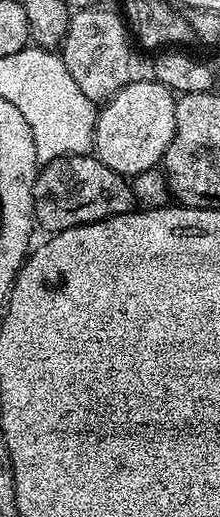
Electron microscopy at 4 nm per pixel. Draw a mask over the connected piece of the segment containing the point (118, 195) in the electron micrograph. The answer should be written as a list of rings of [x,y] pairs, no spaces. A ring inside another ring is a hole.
[[[93,154],[68,155],[47,162],[34,180],[34,218],[46,233],[127,215],[135,210],[134,194],[127,176],[118,175]]]

